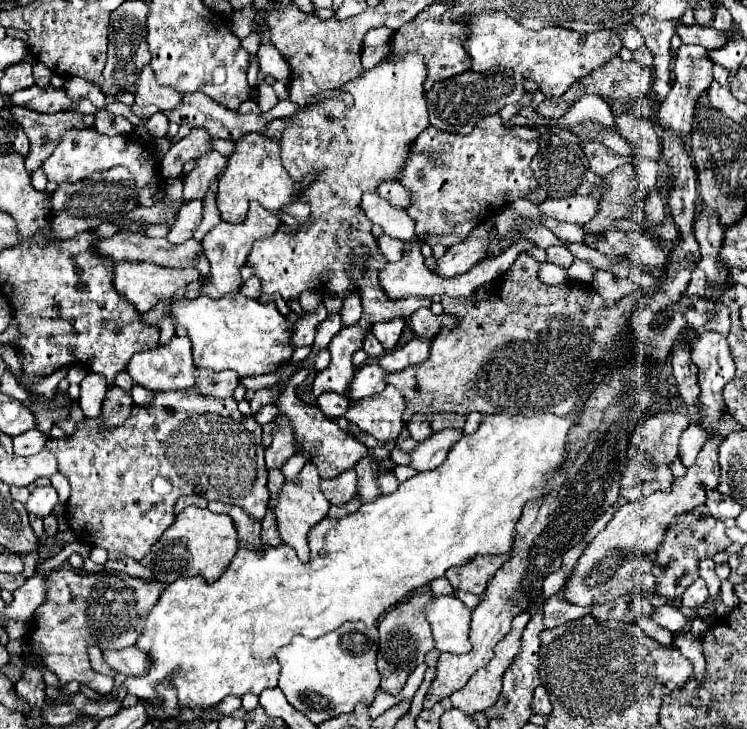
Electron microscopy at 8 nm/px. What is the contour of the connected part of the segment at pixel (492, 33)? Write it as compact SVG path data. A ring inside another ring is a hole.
M479 13L465 15L461 21L465 23L465 29L469 29L469 37L463 47L471 57L473 71L487 71L495 65L509 67L521 73L525 79L533 79L539 85L539 91L543 91L547 97L561 97L571 87L571 83L587 77L623 49L623 41L615 29L603 29L585 35L563 27L531 31L521 27L511 17L495 17L479 25Z

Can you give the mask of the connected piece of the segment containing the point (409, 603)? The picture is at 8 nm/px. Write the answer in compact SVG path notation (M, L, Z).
M415 593L405 603L395 605L391 611L387 611L379 619L379 651L377 651L377 663L381 671L381 691L387 691L391 695L399 693L407 681L407 677L413 673L413 669L423 661L425 653L433 649L433 637L431 627L425 621L423 605L433 593Z

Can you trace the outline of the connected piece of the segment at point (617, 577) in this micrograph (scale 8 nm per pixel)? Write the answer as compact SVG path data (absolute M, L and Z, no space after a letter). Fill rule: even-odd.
M711 437L705 447L701 449L697 463L687 469L687 475L681 479L673 479L673 489L669 493L655 491L649 497L641 497L635 503L627 503L617 509L613 519L607 523L607 527L597 533L597 537L585 547L583 555L579 557L573 575L567 579L563 587L565 601L573 605L597 605L611 601L623 593L627 593L633 587L647 589L651 595L655 595L653 583L655 577L651 573L655 551L661 543L661 537L667 529L667 525L673 521L675 515L681 515L697 505L705 503L705 487L715 489L719 483L719 443L721 437Z

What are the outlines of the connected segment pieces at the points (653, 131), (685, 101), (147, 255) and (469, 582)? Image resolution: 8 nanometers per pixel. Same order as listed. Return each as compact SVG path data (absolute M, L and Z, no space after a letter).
M629 107L627 113L615 117L613 131L621 133L627 141L635 143L635 157L633 159L659 159L661 157L661 141L657 127L651 119L637 119Z
M681 45L675 53L675 83L667 95L667 99L661 103L657 111L657 121L661 127L671 127L675 135L683 137L691 131L691 121L695 117L695 103L711 87L713 73L711 73L713 61L707 55L707 49L701 49L701 45Z
M119 231L113 237L107 239L95 239L95 251L103 257L111 257L115 261L127 259L127 261L149 261L161 267L193 267L201 273L201 279L207 281L209 279L209 261L203 255L201 243L195 239L189 239L181 245L173 245L167 239L161 237L147 237L143 233L131 233L131 231Z
M509 555L475 557L473 561L469 561L469 565L449 569L445 577L457 591L469 591L473 595L483 595L487 583L497 573L497 569L501 569L505 561L509 561Z

